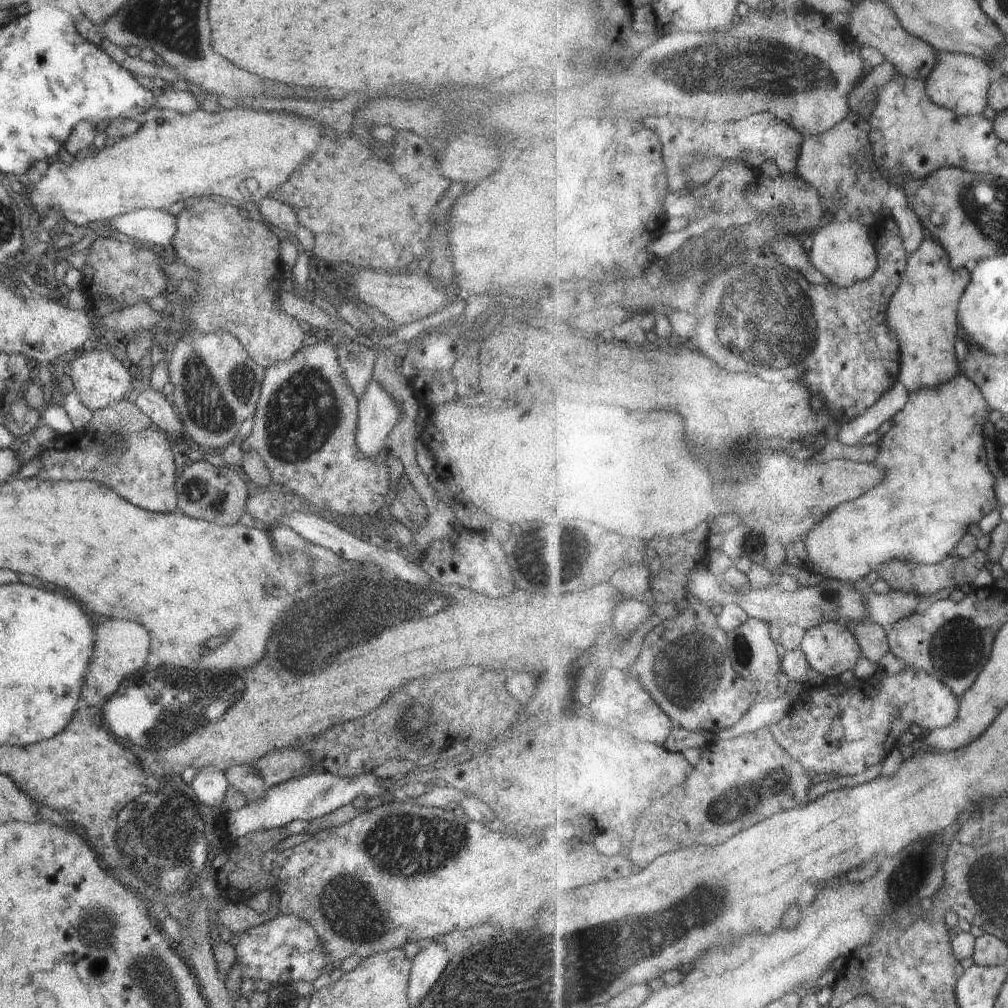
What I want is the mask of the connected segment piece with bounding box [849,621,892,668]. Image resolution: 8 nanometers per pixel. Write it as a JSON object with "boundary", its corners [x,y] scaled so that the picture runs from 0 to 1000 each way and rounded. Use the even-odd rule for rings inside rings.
{"boundary":[[[850,616],[843,618],[842,621],[854,637],[857,651],[875,663],[876,660],[873,657],[885,647],[881,636],[882,625],[873,618],[865,616]]]}

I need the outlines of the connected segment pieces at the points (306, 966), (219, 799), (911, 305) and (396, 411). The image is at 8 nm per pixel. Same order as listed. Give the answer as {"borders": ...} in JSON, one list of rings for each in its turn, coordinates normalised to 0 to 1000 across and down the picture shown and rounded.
{"borders":[[[[276,903],[267,906],[268,911],[256,919],[244,922],[240,927],[232,927],[227,936],[234,943],[234,953],[240,958],[239,968],[248,972],[268,974],[271,979],[279,978],[286,982],[288,975],[302,972],[311,974],[321,965],[322,951],[320,937],[307,915],[294,908],[284,908]]],[[[204,761],[194,768],[189,781],[194,792],[206,802],[221,801],[227,776],[222,765]]],[[[925,233],[917,239],[914,247],[902,255],[902,263],[898,270],[894,286],[886,294],[882,306],[882,321],[892,331],[894,338],[894,373],[904,390],[919,385],[931,385],[939,379],[945,378],[953,370],[953,360],[950,358],[948,341],[954,332],[953,317],[950,315],[952,300],[958,286],[964,282],[965,272],[960,265],[947,267],[944,256],[937,244],[933,244],[931,237],[923,238]]],[[[369,376],[360,396],[354,400],[354,428],[352,438],[359,452],[369,454],[385,448],[383,435],[397,417],[397,404],[382,387]]]]}

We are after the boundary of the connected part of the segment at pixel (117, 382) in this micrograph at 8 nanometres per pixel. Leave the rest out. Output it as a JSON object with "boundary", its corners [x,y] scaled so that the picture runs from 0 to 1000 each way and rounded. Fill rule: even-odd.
{"boundary":[[[96,342],[87,348],[77,348],[71,354],[65,356],[63,365],[69,371],[75,389],[81,401],[90,408],[112,403],[118,397],[126,394],[131,387],[129,367],[109,350],[107,345]]]}

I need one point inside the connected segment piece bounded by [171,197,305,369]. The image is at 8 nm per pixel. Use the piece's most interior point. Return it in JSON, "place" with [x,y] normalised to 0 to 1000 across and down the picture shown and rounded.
{"place":[234,255]}

